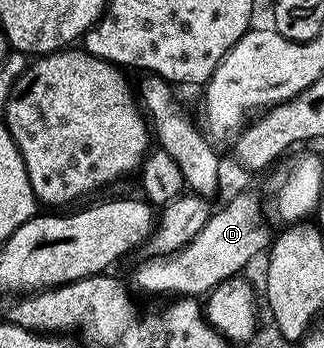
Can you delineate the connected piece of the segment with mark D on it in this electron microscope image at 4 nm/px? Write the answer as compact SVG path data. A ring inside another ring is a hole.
M235 194L223 206L212 213L211 218L187 246L167 257L148 257L135 270L135 282L151 294L171 294L167 296L203 296L227 278L234 278L258 256L268 249L272 241L272 231L263 227L263 206L255 194Z

